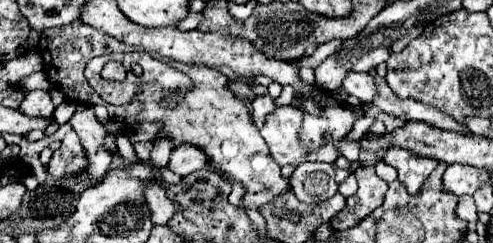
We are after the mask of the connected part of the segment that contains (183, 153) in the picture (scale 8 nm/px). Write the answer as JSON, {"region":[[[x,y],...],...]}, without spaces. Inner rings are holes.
{"region":[[[179,144],[179,148],[173,150],[167,167],[179,176],[187,176],[195,170],[211,168],[211,164],[207,164],[207,156],[203,156],[203,152],[193,144]]]}

